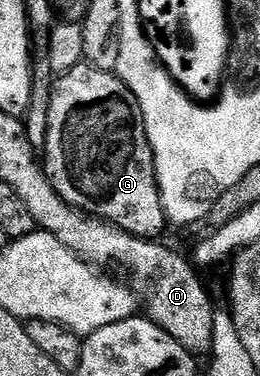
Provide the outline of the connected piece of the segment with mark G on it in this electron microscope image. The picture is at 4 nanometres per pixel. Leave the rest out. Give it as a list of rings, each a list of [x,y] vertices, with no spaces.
[[[79,61],[72,71],[54,80],[49,101],[49,129],[45,148],[45,170],[53,189],[68,205],[117,225],[130,235],[152,241],[169,227],[161,201],[155,172],[155,158],[145,129],[141,105],[118,74],[102,71],[86,61]]]

